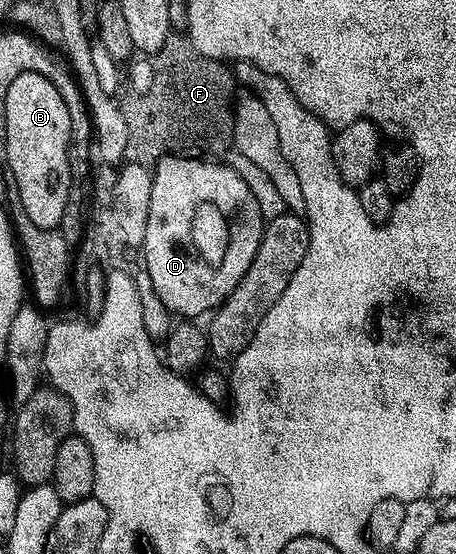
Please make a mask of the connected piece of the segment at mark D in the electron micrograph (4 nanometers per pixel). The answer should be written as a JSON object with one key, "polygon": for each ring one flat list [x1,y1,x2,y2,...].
{"polygon":[[220,161,216,167,198,166,198,165,182,165,172,162,163,167,157,173,157,185,153,190,153,205,150,212,150,220,146,222,146,240,142,247,144,253,143,269,147,270,150,280,154,284,154,292,158,292,158,300,162,300,162,304,173,315,179,316,184,320,199,319,199,314,207,315,209,312,215,311,217,306,221,306,230,296,230,292,234,292,234,288,238,288,238,284,242,280,242,276,246,276,246,268,250,268,250,264,254,260,254,256,260,247,260,241,264,235,266,225,266,214,263,214,262,203,254,198,254,195,247,188,246,181,242,180,242,176]]}

